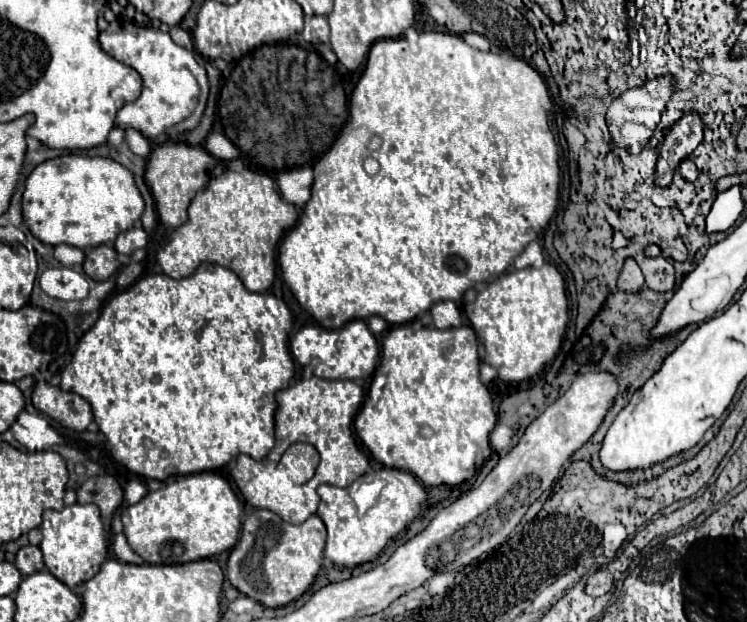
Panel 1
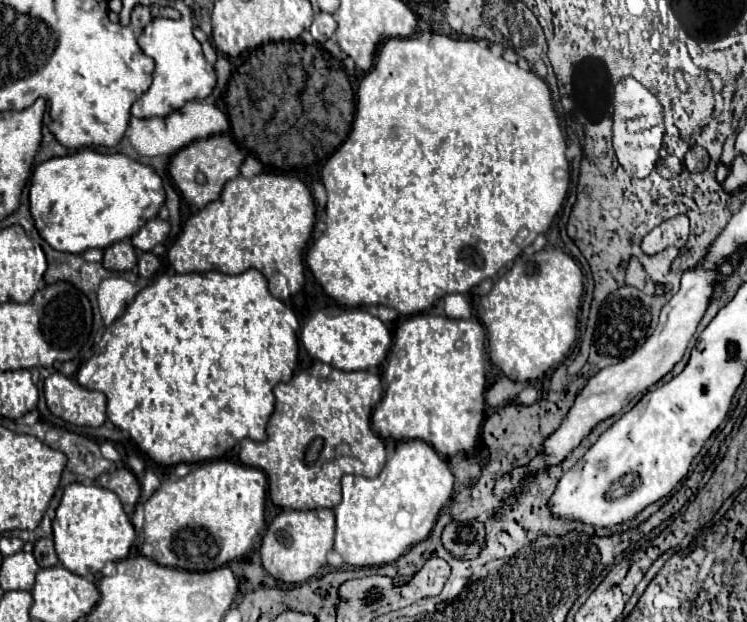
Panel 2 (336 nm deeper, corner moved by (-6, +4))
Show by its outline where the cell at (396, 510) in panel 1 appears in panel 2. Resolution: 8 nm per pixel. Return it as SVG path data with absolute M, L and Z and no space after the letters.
M403 440L377 478L344 475L343 500L335 508L335 550L351 566L393 564L411 546L423 542L453 492L453 472L435 448L423 440Z

